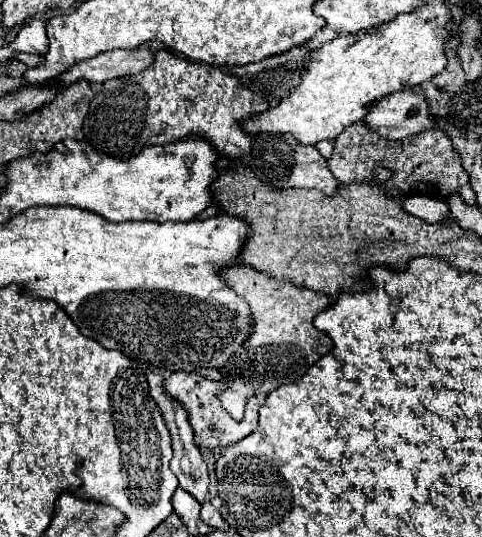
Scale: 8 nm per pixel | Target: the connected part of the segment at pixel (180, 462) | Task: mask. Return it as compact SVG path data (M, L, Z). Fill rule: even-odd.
M147 369L145 371L145 377L147 377L147 383L149 383L149 389L151 389L151 395L153 399L159 403L161 411L163 411L163 417L165 417L165 423L167 423L167 429L171 433L171 445L173 445L173 459L171 459L171 471L177 475L179 479L179 485L189 491L191 495L195 495L195 499L199 503L203 503L207 499L207 487L209 487L209 475L207 475L207 465L199 453L199 447L195 445L193 441L193 429L189 427L187 423L187 413L183 407L175 405L175 401L163 391L161 383L163 383L163 377L153 371L153 369Z

